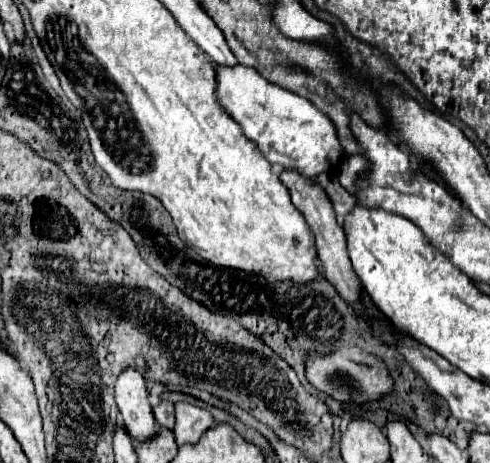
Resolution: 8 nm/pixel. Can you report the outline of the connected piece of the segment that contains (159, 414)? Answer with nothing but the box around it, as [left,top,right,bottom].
[154,402,174,430]

